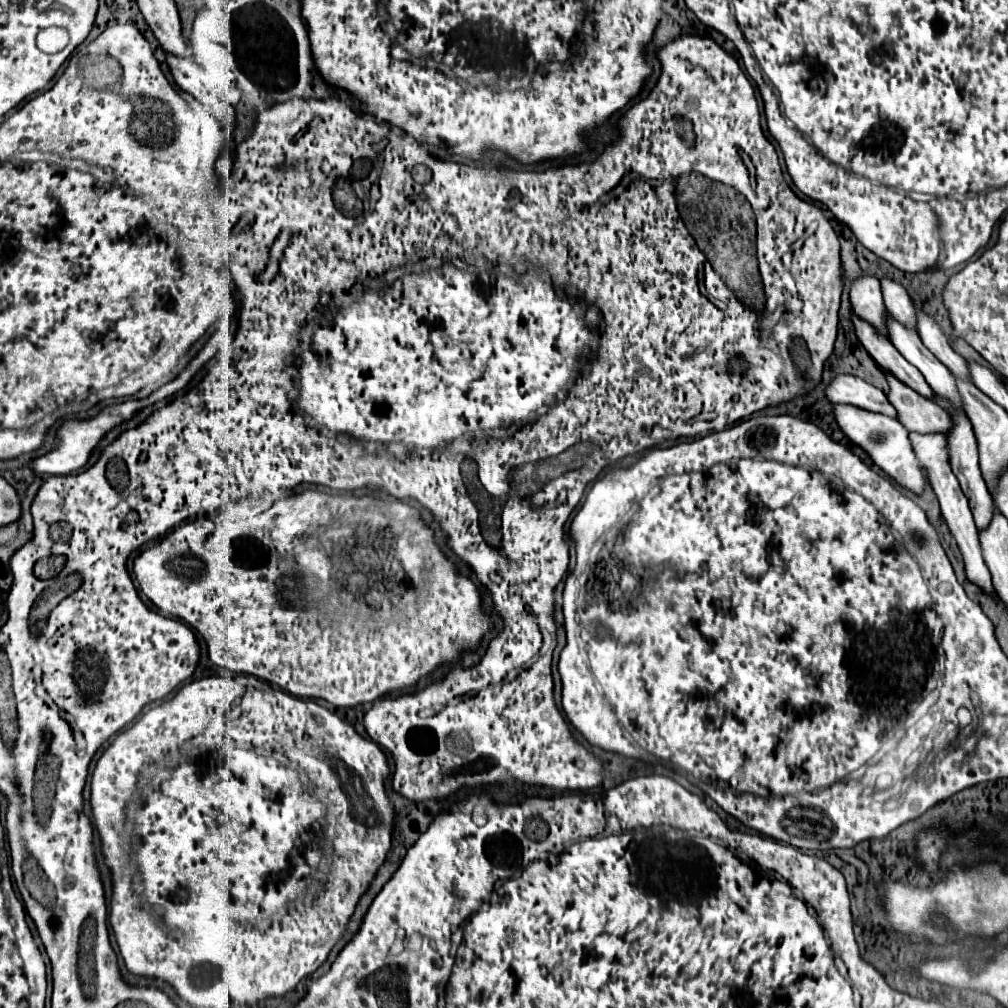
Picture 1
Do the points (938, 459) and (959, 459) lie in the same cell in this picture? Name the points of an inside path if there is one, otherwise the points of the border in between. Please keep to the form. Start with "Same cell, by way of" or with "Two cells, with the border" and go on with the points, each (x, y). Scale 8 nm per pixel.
Two cells, with the border (946, 435), (952, 473), (960, 482), (960, 487), (968, 498), (976, 527), (979, 530)

